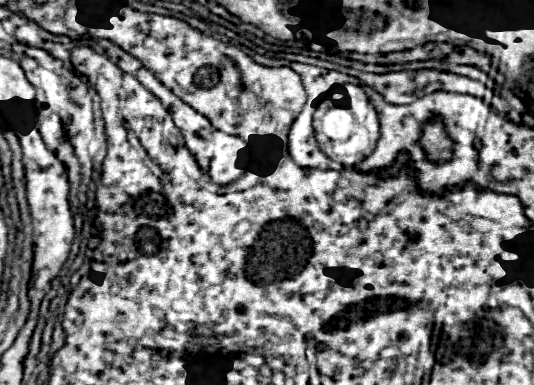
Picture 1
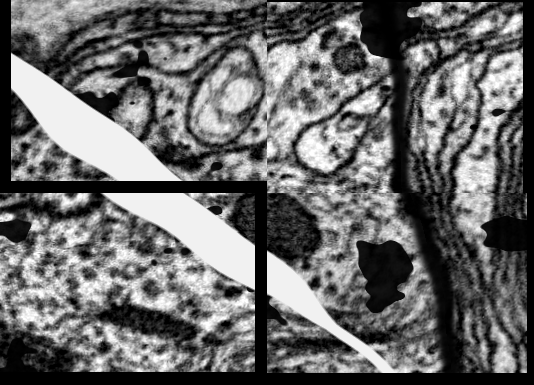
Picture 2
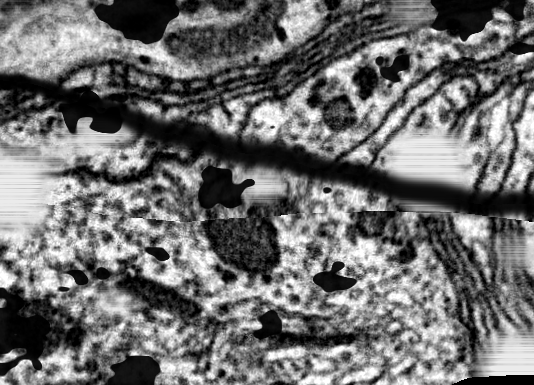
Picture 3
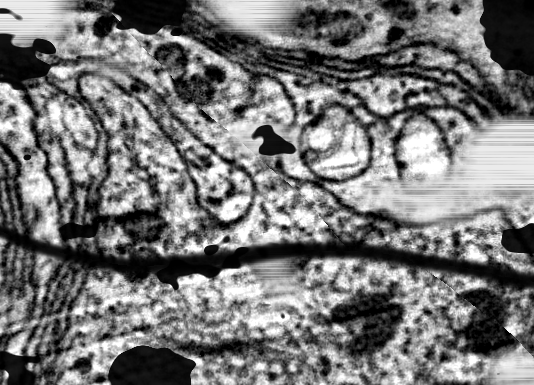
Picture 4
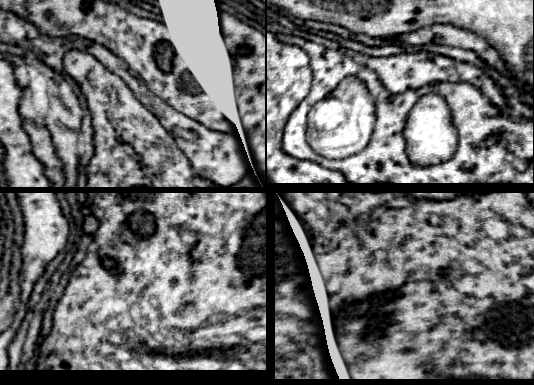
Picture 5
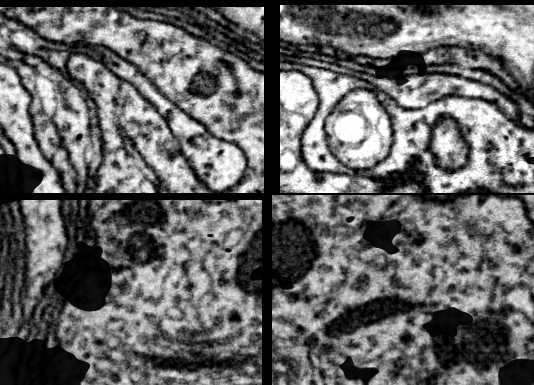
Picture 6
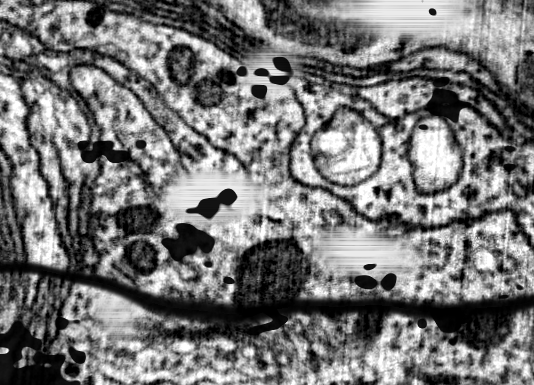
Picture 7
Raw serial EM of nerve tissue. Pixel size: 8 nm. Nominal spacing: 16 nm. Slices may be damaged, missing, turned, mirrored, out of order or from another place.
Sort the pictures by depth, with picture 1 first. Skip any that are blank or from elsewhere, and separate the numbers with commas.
1, 6, 2, 3, 5, 7, 4

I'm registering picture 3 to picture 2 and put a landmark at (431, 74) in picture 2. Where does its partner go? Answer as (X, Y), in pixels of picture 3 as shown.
(467, 113)

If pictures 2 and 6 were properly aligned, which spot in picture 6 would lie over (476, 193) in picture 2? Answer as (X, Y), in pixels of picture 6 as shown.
(42, 229)

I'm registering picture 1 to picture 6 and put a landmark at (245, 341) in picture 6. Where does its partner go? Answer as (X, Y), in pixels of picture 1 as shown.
(251, 334)

